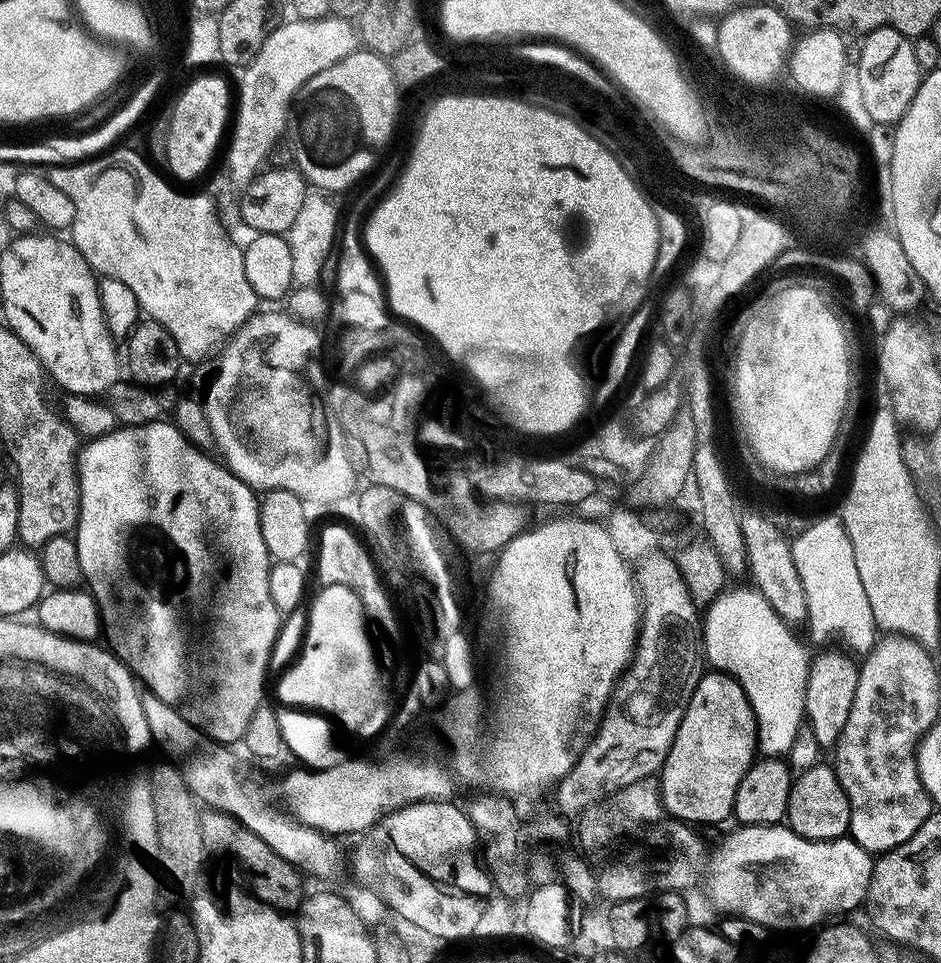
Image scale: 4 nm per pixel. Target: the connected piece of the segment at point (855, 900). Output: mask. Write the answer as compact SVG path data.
M740 826L737 829L733 836L725 838L720 853L717 856L715 853L714 865L710 872L710 881L712 880L710 899L719 911L721 908L722 911L733 912L736 916L771 918L776 922L791 922L801 929L816 927L819 929L832 922L827 920L832 920L835 916L856 912L863 904L865 907L872 891L874 856L873 853L862 850L862 846L858 846L855 840L851 838L807 840L788 826L775 828Z

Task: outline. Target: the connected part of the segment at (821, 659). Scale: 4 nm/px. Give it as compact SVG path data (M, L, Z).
M840 650L823 651L826 653L811 661L807 686L806 722L824 750L835 749L846 730L850 712L854 708L855 695L858 694L861 669L849 653L832 651Z

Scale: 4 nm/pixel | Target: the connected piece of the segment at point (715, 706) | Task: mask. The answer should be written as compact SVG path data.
M705 675L698 686L662 773L664 811L688 826L732 820L738 786L758 759L758 730L750 698L733 676Z

